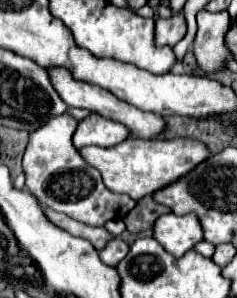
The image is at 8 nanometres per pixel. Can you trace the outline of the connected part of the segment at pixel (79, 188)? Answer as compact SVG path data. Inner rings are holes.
M61 114L31 134L23 154L23 174L27 178L25 186L41 204L47 204L55 212L63 212L89 226L103 226L107 220L125 218L133 210L135 200L105 188L99 170L89 166L71 144L75 128L77 120L69 114Z

